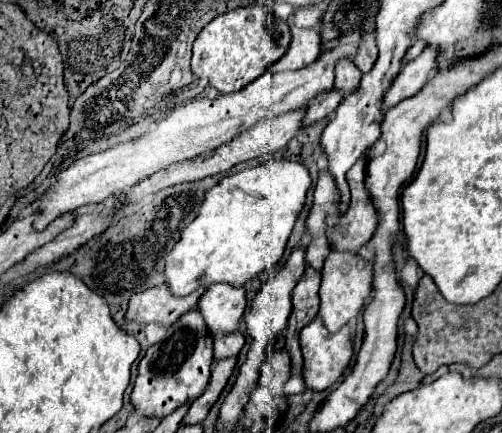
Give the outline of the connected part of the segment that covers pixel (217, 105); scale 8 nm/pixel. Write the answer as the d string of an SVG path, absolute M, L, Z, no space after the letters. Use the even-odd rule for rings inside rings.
M360 42L338 44L336 48L322 52L310 66L302 70L286 74L272 74L266 70L252 84L244 86L238 92L220 94L214 100L196 98L192 102L186 102L178 106L168 118L158 122L158 126L152 132L138 136L130 142L118 144L116 148L110 148L106 152L98 152L76 160L68 170L58 174L58 188L54 190L52 198L48 202L36 202L40 216L36 218L34 228L44 230L54 218L58 218L64 212L72 212L88 204L100 204L112 198L116 192L128 190L142 178L152 176L162 168L168 168L172 162L190 160L204 152L216 150L218 146L232 142L238 134L252 128L264 118L280 116L294 110L306 110L316 96L320 96L322 92L330 92L334 88L336 64L342 60L354 60L358 54L358 46Z

